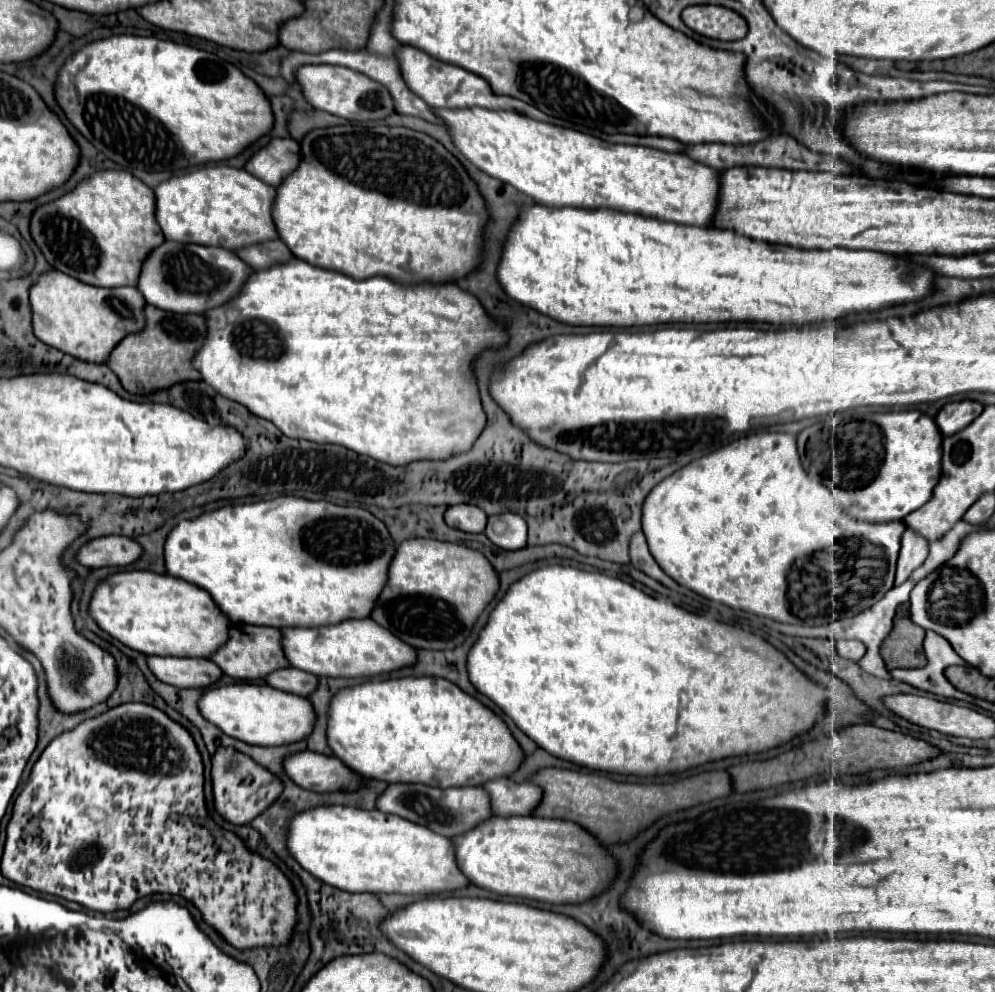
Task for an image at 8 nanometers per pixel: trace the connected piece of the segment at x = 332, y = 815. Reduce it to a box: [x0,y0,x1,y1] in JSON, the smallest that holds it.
[287,806,471,894]

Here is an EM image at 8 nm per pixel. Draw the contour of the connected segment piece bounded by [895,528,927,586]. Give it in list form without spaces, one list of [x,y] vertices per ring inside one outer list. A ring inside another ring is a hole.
[[[907,528],[901,538],[901,552],[899,552],[899,560],[897,560],[895,586],[903,584],[911,576],[911,572],[923,564],[925,558],[927,558],[925,538],[921,538],[911,528]]]

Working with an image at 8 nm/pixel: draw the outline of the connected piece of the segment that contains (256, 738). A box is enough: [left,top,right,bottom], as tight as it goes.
[199,684,315,746]

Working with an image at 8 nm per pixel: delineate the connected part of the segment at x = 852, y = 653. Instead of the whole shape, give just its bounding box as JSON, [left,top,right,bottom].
[837,640,867,660]

